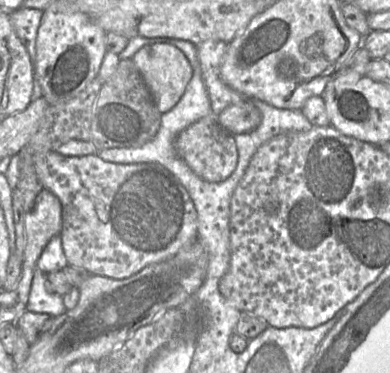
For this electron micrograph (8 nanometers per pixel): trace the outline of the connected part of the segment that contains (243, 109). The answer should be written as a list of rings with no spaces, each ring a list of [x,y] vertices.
[[[231,105],[218,116],[218,122],[233,135],[253,131],[261,119],[260,110],[253,105]]]

